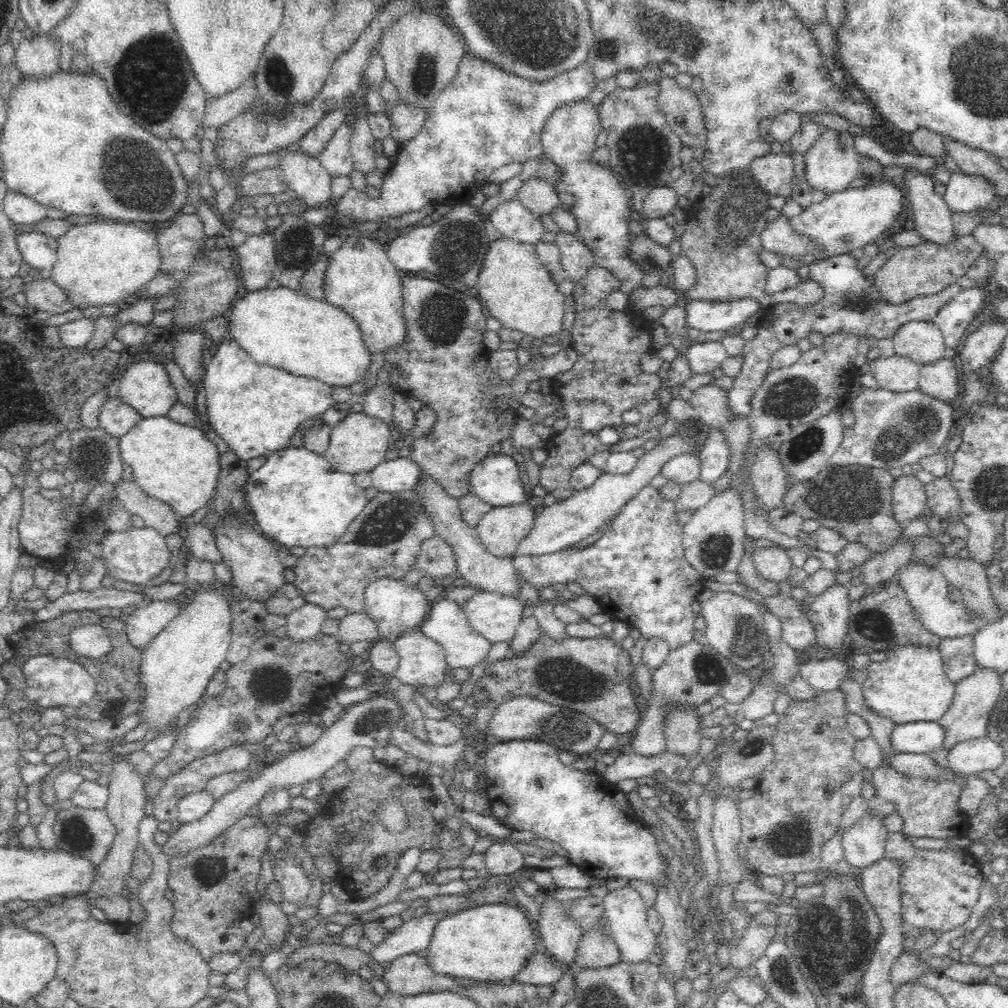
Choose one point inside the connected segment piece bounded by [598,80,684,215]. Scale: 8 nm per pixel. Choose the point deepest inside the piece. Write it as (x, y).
(643, 149)

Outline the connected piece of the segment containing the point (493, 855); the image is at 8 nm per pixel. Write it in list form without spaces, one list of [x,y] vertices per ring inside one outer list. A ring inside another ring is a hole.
[[[494,842],[485,852],[485,868],[493,876],[516,873],[527,866],[525,853],[508,842]]]

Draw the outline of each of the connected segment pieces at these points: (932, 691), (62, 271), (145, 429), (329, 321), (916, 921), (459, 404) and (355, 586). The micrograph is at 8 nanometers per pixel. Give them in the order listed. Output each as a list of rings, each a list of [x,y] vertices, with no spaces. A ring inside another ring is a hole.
[[[906,645],[906,646],[896,646],[894,648],[890,648],[886,652],[886,659],[879,662],[878,660],[872,660],[869,665],[867,666],[867,678],[862,683],[862,690],[863,690],[863,697],[865,698],[865,705],[875,712],[876,714],[880,715],[881,717],[886,717],[890,719],[892,723],[895,725],[902,724],[902,723],[909,723],[909,722],[938,722],[946,711],[949,709],[949,706],[953,703],[953,696],[955,693],[955,686],[957,683],[952,682],[945,673],[943,662],[941,659],[941,654],[936,646],[916,646],[916,645]]]
[[[100,220],[90,224],[70,224],[67,231],[57,238],[56,262],[50,278],[62,288],[76,309],[118,305],[123,309],[132,304],[138,290],[142,290],[160,272],[162,256],[157,238],[152,232],[138,228],[136,224],[118,224],[118,221]]]
[[[167,416],[144,418],[119,439],[121,460],[132,468],[133,479],[146,495],[166,503],[181,518],[200,510],[212,500],[220,474],[219,452],[200,427],[173,422]]]
[[[290,288],[247,293],[226,315],[227,335],[256,363],[270,365],[299,377],[315,378],[331,387],[364,381],[370,366],[358,324],[344,310]]]
[[[888,833],[888,838],[886,838],[885,842],[885,857],[904,861],[899,888],[901,893],[900,914],[902,915],[902,922],[906,926],[914,926],[918,930],[932,929],[941,934],[958,928],[968,920],[972,908],[979,900],[983,876],[980,873],[980,869],[978,869],[979,862],[976,862],[976,860],[946,860],[948,856],[958,856],[960,858],[962,853],[967,853],[967,849],[962,849],[958,846],[953,849],[954,852],[952,852],[952,849],[917,849],[902,834]]]
[[[414,275],[406,276],[401,280],[406,338],[398,348],[388,350],[388,354],[385,354],[384,366],[390,368],[395,364],[399,367],[397,385],[401,388],[401,394],[418,400],[424,407],[432,408],[436,414],[434,428],[426,436],[411,441],[409,458],[420,467],[420,470],[426,471],[430,477],[436,479],[446,489],[446,494],[459,499],[469,493],[469,474],[474,466],[491,454],[488,451],[494,444],[511,437],[511,432],[520,419],[517,411],[521,406],[522,396],[528,391],[528,384],[544,376],[552,378],[570,370],[578,360],[578,354],[571,347],[549,357],[540,353],[520,367],[517,374],[509,381],[502,380],[489,370],[490,352],[483,344],[488,315],[473,292],[466,291],[464,294],[456,288],[448,288],[440,282],[416,278]]]
[[[413,488],[402,492],[378,493],[352,521],[347,531],[330,548],[308,548],[293,571],[293,585],[306,603],[324,610],[336,607],[356,614],[365,610],[365,590],[374,579],[401,579],[416,562],[422,542],[435,535],[434,525],[423,511]]]

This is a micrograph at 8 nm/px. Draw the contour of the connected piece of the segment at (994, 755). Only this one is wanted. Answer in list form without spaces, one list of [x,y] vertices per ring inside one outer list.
[[[988,735],[971,739],[952,748],[948,766],[961,778],[975,776],[985,770],[997,770],[1005,760],[1005,751]]]

